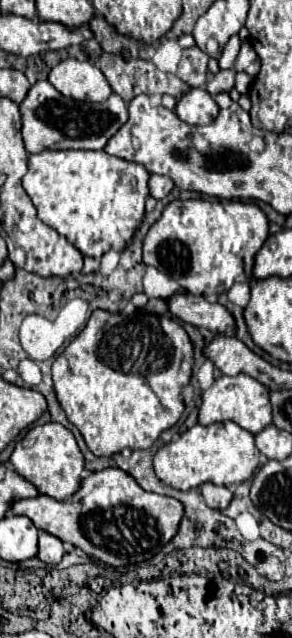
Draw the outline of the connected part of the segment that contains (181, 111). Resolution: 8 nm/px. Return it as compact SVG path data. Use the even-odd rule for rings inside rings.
M190 88L176 102L174 112L186 124L210 124L218 116L218 106L204 88Z

